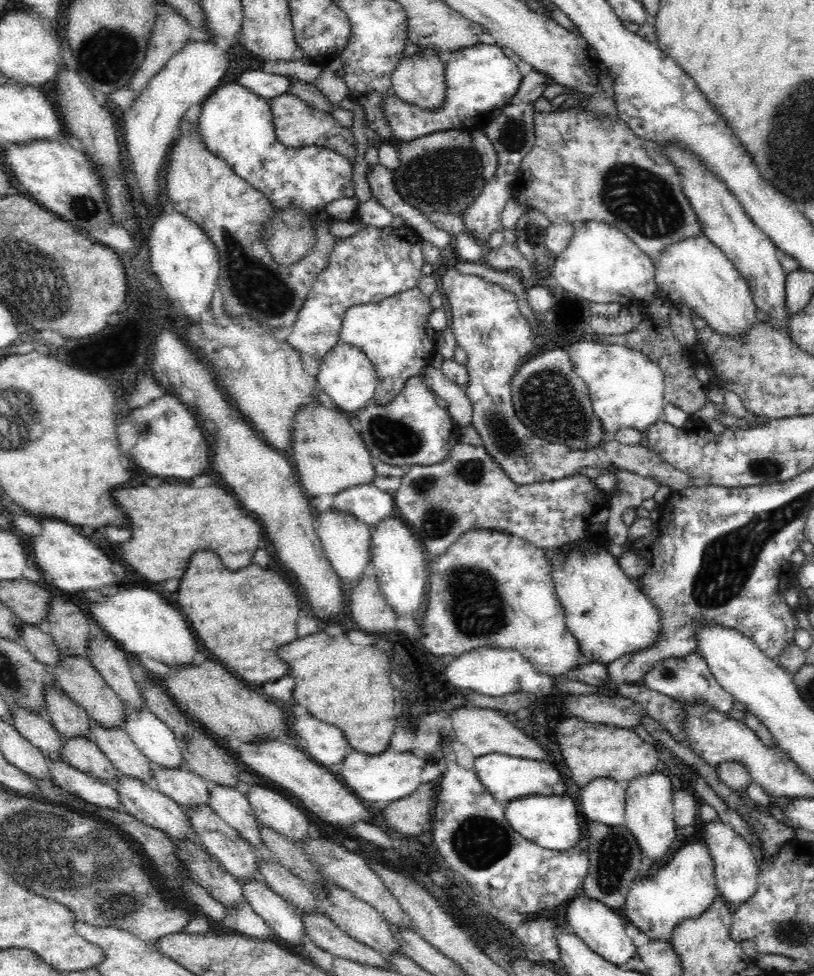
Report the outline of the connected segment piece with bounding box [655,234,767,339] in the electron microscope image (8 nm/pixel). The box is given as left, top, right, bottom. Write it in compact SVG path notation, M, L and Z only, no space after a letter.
M704 234L672 244L666 251L662 252L662 256L658 258L656 263L655 280L661 298L669 299L671 302L679 301L679 304L691 308L694 313L703 317L714 332L738 339L754 322L767 321L762 311L754 303L749 282L740 275L735 264L728 260L728 257L716 245L710 243Z

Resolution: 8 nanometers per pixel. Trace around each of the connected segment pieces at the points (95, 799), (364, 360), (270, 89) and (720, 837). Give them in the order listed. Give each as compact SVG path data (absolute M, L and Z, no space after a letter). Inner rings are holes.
M47 759L47 764L55 782L66 792L83 798L88 801L88 804L119 810L120 797L112 783L108 784L103 780L92 778L74 767L70 767L64 760L48 761Z
M339 343L319 363L317 380L324 392L334 401L336 408L354 417L360 408L372 400L377 386L377 372L371 360L356 347Z
M266 69L244 71L237 79L238 84L252 94L270 100L286 93L291 80L291 76L274 74Z
M700 822L700 838L708 847L711 857L714 859L715 879L719 894L724 900L732 902L734 906L745 903L748 898L755 894L757 878L759 875L758 857L750 845L742 839L742 836L726 822Z

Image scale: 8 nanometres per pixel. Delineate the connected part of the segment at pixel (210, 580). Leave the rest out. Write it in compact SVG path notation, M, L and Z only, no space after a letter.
M200 550L200 552L194 552L194 556L192 556L192 560L190 560L190 564L188 564L188 570L186 570L186 574L182 576L182 580L180 580L180 588L178 588L178 606L180 606L180 610L184 612L184 616L186 616L188 624L190 624L190 628L196 632L196 638L202 640L204 648L206 648L216 660L220 660L224 666L232 668L232 673L247 685L259 687L266 682L280 680L284 674L288 674L286 662L282 662L282 660L276 658L276 650L278 650L280 646L284 646L284 644L296 640L296 624L294 624L294 622L296 622L296 616L298 616L298 600L294 598L292 594L296 594L294 588L292 588L292 584L286 582L286 580L284 580L282 576L278 576L276 572L262 568L260 565L256 566L256 564L250 564L250 566L238 570L238 572L230 572L230 570L222 568L222 564L220 564L218 556L214 556L214 552L202 552L202 550Z

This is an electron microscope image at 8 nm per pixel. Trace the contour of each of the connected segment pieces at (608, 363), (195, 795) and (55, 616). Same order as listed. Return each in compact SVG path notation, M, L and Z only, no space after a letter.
M578 342L567 348L573 371L586 383L594 414L599 418L606 437L612 437L620 428L635 428L638 432L646 430L662 420L665 402L665 379L662 369L644 353L634 351L618 344L600 344L596 342Z
M152 764L159 791L184 809L209 804L213 783L186 768L164 769Z
M53 595L48 606L45 629L52 635L61 654L88 657L90 626L80 608L68 598Z

